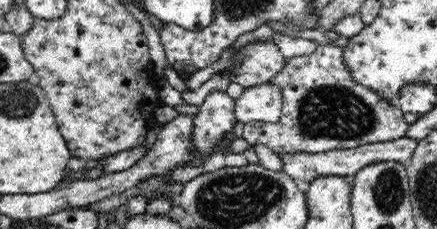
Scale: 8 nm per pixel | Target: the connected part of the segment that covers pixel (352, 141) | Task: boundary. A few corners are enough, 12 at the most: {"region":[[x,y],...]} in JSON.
{"region":[[344,47],[286,58],[274,123],[250,146],[322,153],[405,137],[403,112],[356,83]]}

